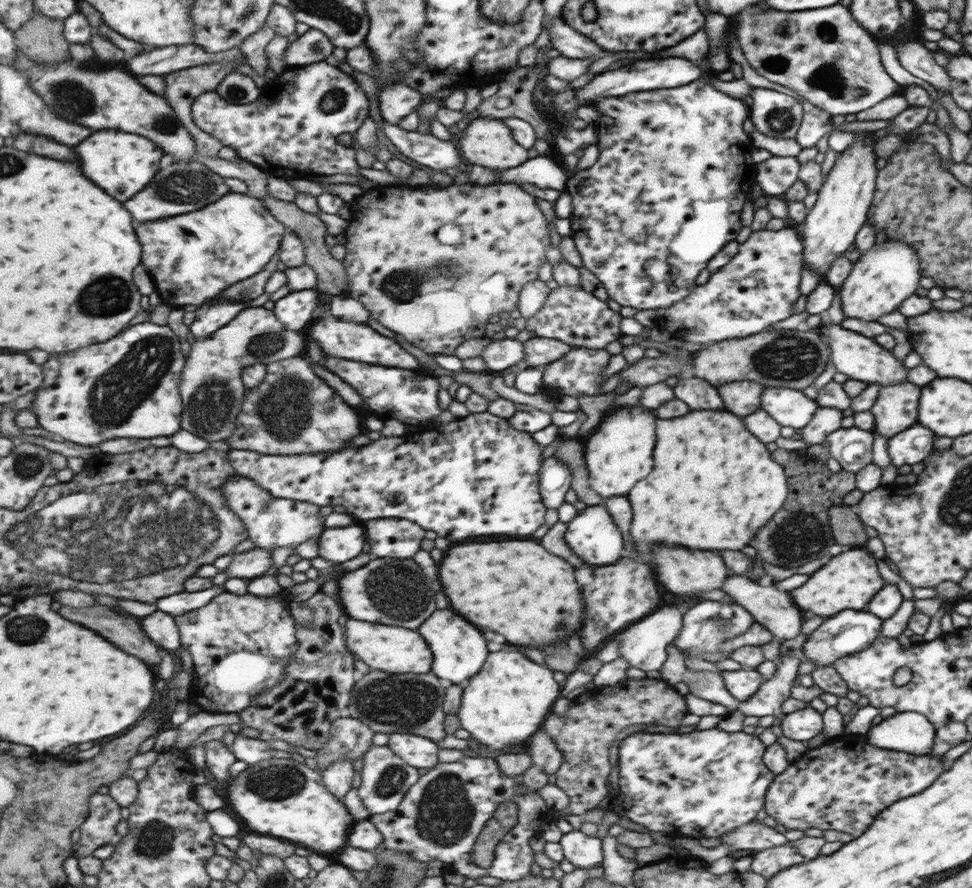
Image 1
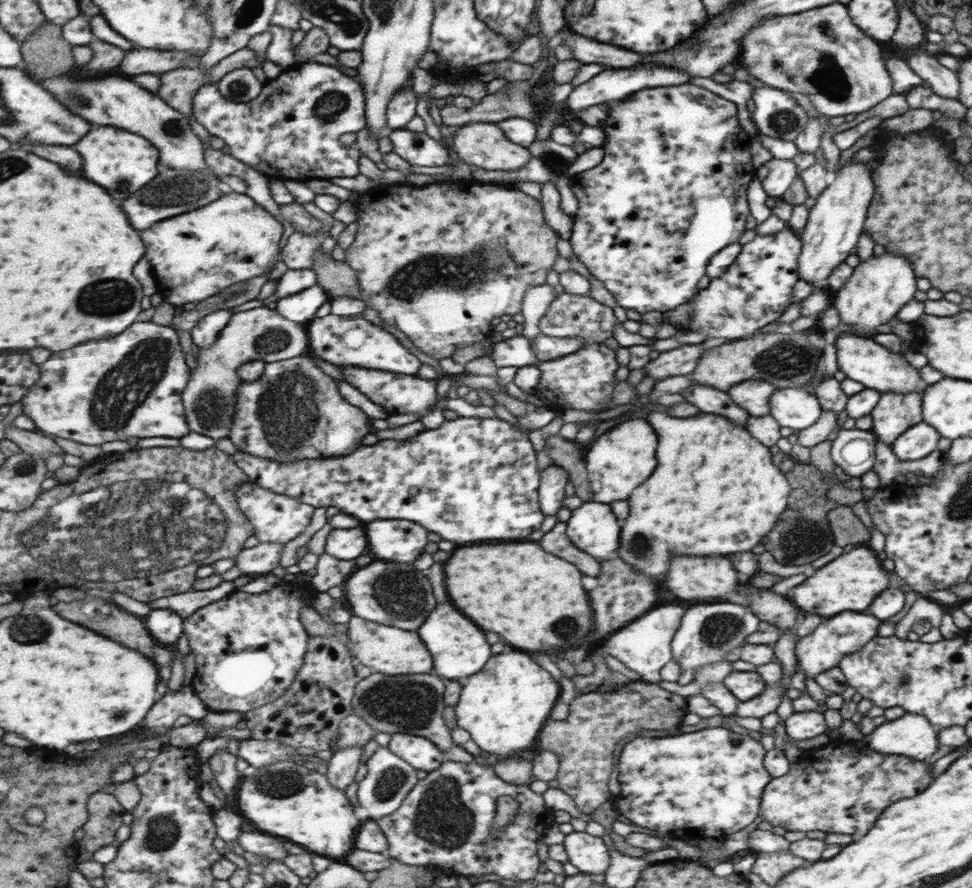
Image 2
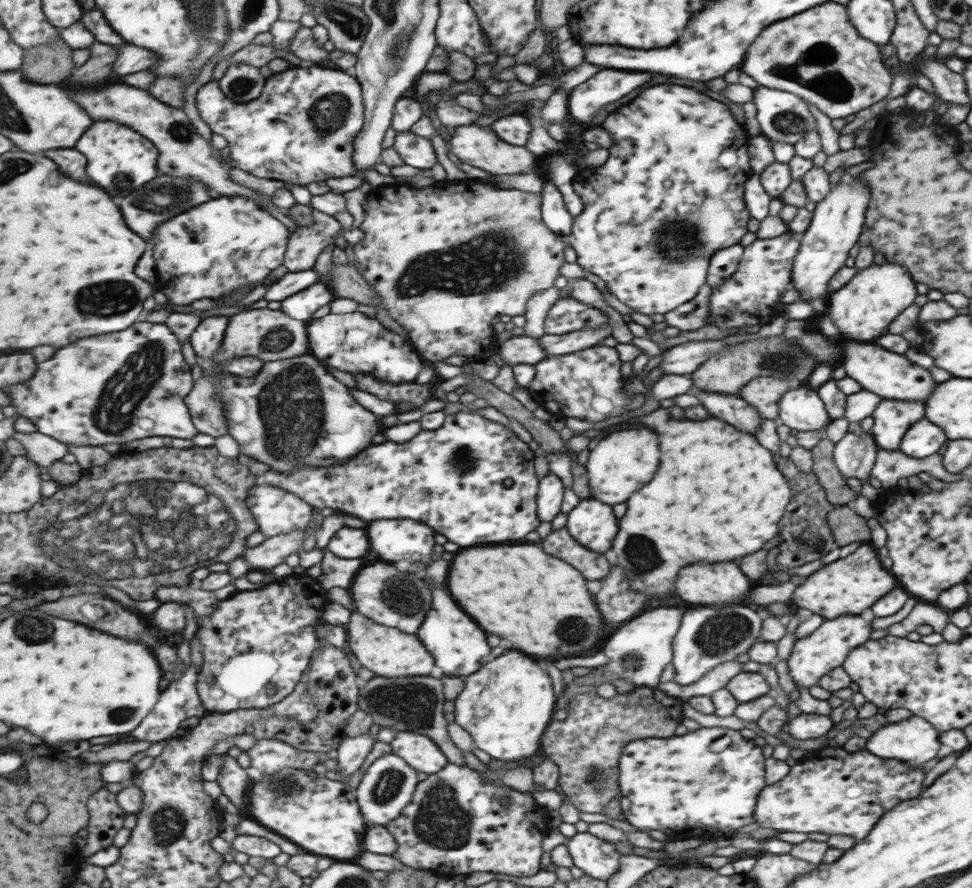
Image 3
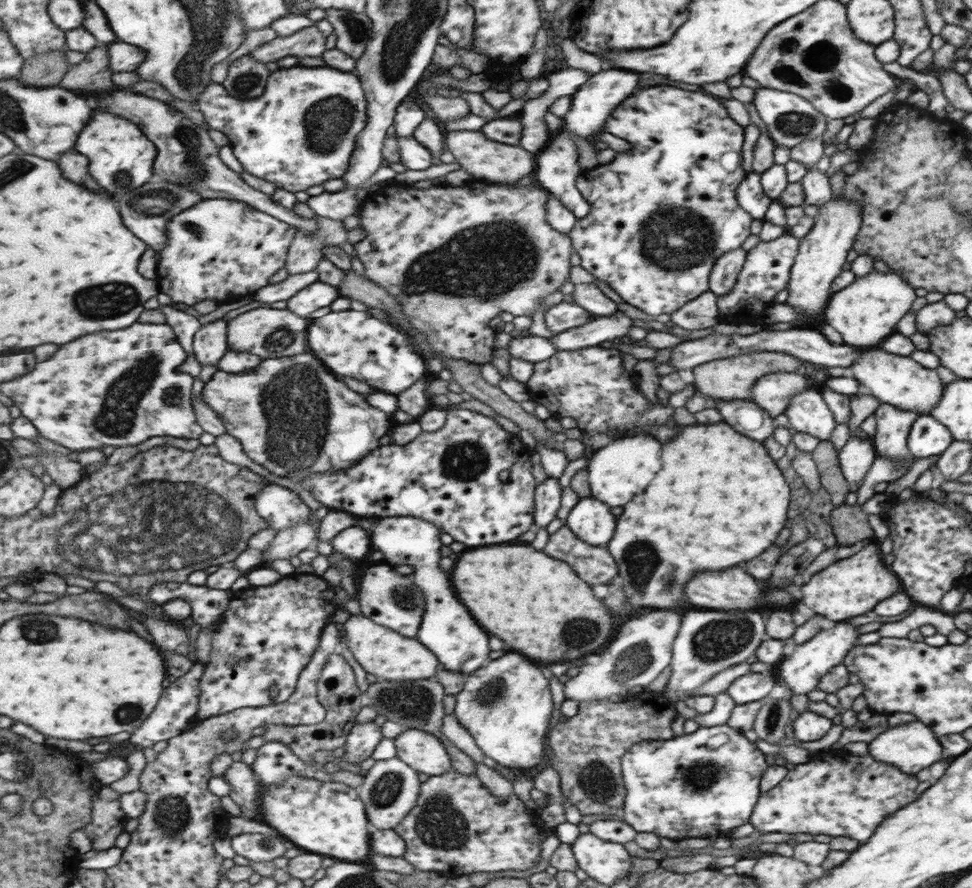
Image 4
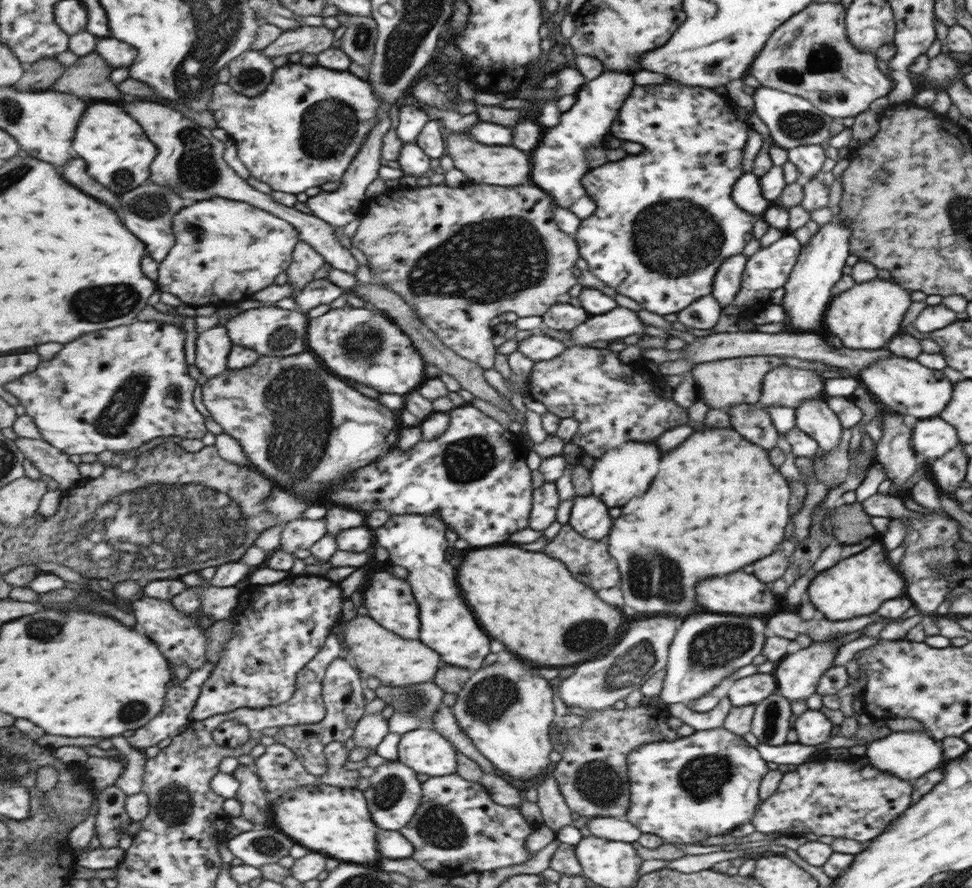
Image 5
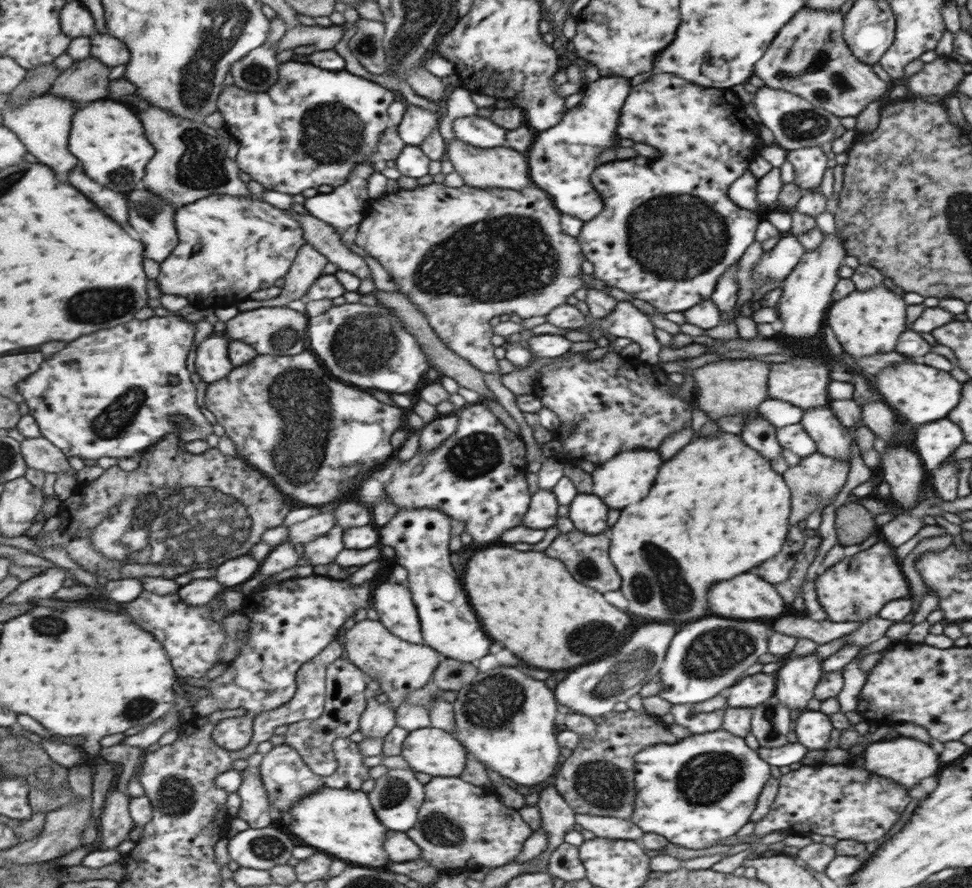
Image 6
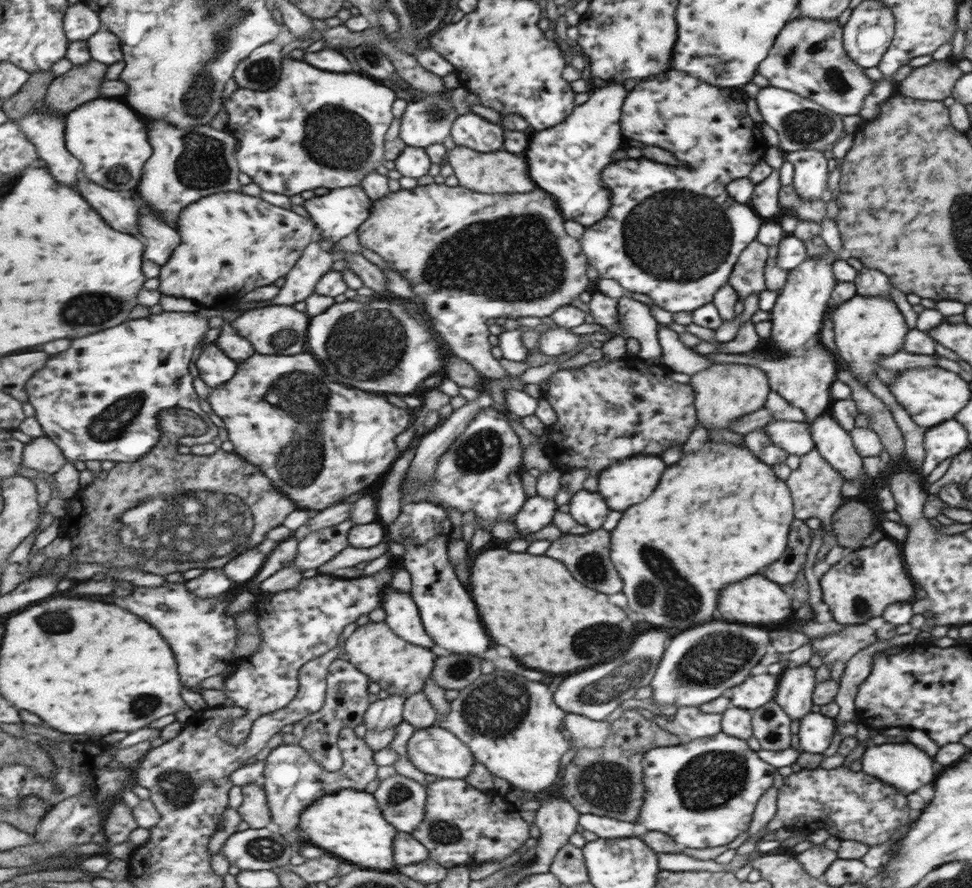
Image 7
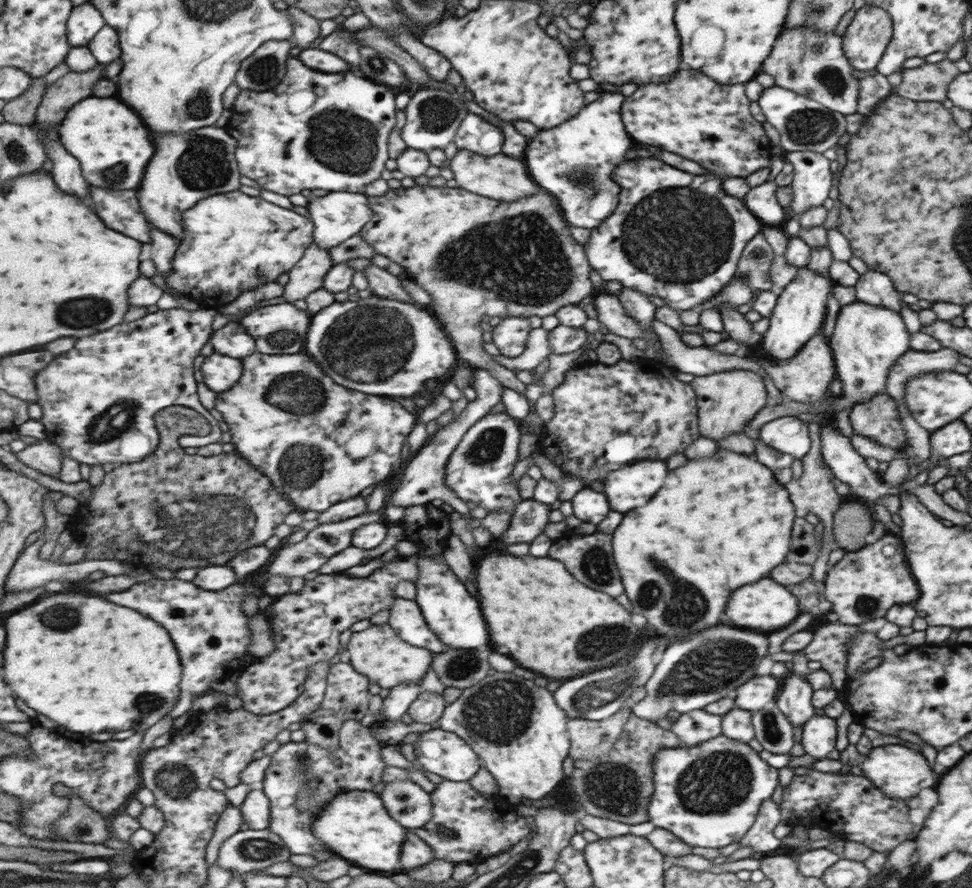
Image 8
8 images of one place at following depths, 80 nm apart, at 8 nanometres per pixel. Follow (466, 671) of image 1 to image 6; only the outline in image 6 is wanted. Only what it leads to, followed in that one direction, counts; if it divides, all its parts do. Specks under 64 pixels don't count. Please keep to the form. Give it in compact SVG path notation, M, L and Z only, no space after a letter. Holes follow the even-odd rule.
M401 508L381 527L381 544L393 546L396 562L408 571L408 586L419 608L423 624L423 642L439 652L442 658L459 662L471 662L485 656L489 638L481 632L481 626L467 604L467 596L457 580L455 570L449 564L449 518L434 508Z

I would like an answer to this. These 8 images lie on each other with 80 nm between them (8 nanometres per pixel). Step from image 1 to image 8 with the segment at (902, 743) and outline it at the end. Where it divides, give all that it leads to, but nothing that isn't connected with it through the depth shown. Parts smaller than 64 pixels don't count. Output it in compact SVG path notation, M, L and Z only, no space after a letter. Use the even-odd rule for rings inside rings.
M888 744L873 747L862 757L861 772L865 775L879 790L883 791L887 798L900 798L907 800L915 796L921 788L929 788L933 784L933 772L927 766L925 758L920 752L898 745Z

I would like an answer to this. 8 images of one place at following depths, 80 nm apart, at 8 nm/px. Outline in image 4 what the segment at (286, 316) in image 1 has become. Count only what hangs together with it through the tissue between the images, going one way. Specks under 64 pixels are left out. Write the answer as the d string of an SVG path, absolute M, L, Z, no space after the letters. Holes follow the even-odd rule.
M320 280L311 283L287 301L286 308L294 311L301 318L310 318L316 310L331 306L341 296L338 287Z

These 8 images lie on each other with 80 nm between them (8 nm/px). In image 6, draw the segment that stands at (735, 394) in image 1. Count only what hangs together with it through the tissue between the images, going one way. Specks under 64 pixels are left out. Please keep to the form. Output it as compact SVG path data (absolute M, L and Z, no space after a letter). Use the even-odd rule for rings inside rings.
M810 355L792 357L792 361L768 364L768 397L800 408L814 409L827 404L827 368Z

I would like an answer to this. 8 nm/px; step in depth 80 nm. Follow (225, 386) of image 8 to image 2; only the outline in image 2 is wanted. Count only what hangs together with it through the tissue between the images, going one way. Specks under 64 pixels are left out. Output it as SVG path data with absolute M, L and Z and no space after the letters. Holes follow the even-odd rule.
M221 309L199 320L190 332L199 350L209 348L219 338L220 332L229 324L233 315L232 309Z

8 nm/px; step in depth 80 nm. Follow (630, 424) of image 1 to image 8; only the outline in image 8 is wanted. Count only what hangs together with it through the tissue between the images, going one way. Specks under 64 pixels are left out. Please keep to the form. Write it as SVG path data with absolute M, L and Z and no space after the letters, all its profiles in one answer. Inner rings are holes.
M659 460L633 462L602 480L602 494L611 498L611 511L627 512L643 506L661 488L665 474L665 464Z

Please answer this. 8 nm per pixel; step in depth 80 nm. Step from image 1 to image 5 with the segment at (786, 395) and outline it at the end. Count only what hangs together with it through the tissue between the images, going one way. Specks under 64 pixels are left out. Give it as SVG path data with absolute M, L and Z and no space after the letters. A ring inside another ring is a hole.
M820 398L801 401L794 408L794 426L814 438L825 452L838 445L842 429L837 415Z

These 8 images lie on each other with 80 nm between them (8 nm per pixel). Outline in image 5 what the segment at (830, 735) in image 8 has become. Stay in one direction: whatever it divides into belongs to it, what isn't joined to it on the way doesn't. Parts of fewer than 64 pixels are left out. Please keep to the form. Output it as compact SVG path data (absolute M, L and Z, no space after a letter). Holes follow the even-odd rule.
M807 709L791 721L797 735L796 743L815 746L823 743L831 730L831 722L817 709Z

